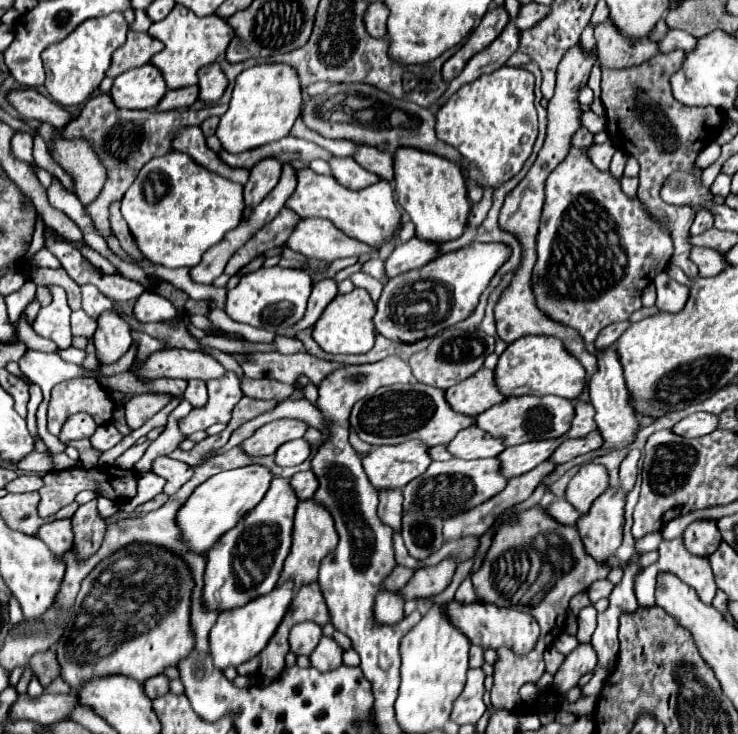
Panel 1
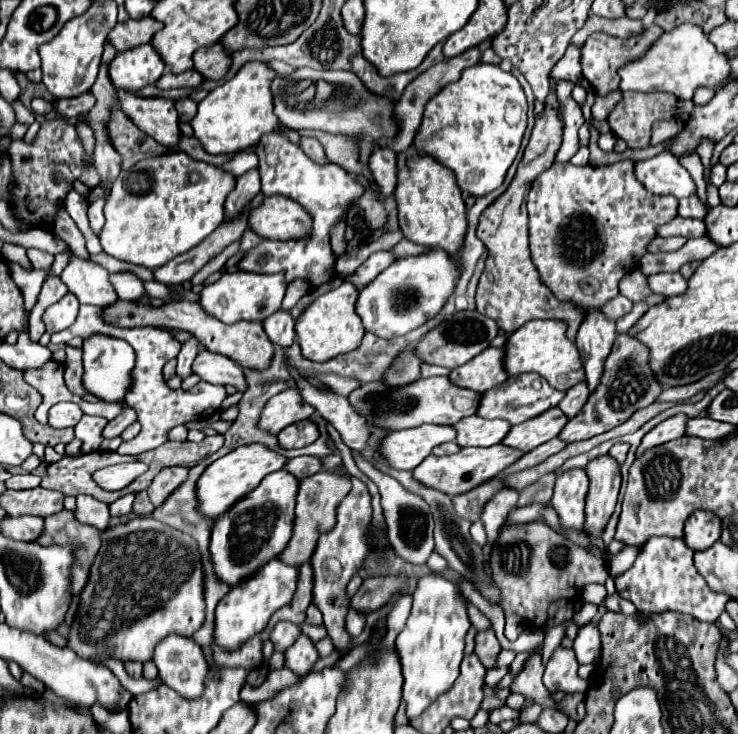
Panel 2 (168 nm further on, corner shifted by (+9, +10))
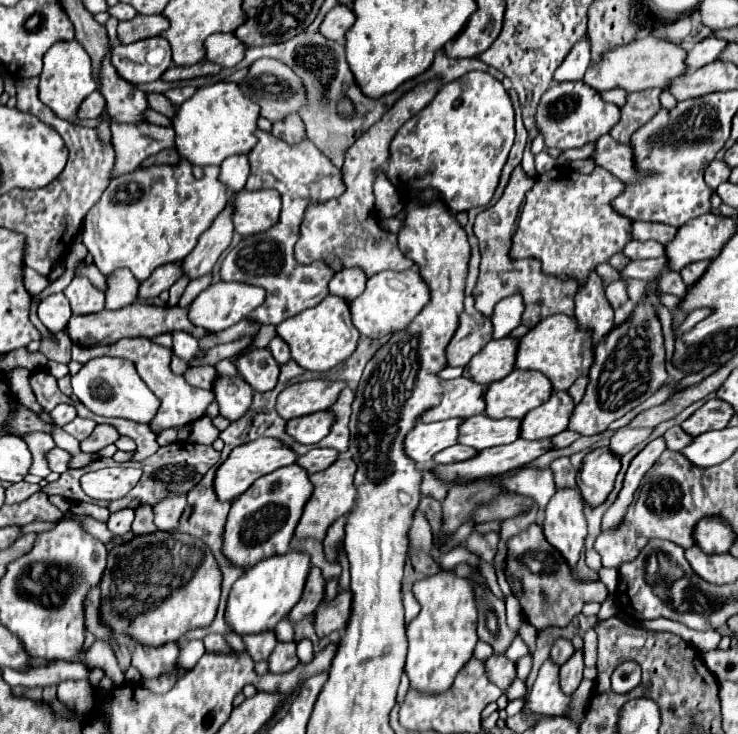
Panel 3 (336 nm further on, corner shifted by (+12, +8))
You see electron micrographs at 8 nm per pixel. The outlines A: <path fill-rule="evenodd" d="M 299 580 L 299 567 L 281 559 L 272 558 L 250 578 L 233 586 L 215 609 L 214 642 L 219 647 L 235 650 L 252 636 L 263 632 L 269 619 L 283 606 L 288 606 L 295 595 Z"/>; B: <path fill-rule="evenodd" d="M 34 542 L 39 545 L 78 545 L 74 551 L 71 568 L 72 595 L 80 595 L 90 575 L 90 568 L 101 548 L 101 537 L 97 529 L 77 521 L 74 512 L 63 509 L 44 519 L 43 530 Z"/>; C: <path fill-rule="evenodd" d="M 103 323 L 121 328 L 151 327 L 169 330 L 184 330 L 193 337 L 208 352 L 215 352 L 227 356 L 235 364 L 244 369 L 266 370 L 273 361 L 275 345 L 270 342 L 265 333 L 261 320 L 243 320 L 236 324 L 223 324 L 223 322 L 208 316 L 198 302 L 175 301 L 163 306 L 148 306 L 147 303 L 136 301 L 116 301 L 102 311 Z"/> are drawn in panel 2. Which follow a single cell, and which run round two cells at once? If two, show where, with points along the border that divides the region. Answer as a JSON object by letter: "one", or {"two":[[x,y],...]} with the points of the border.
{"A":"one","B":"one","C":"one"}

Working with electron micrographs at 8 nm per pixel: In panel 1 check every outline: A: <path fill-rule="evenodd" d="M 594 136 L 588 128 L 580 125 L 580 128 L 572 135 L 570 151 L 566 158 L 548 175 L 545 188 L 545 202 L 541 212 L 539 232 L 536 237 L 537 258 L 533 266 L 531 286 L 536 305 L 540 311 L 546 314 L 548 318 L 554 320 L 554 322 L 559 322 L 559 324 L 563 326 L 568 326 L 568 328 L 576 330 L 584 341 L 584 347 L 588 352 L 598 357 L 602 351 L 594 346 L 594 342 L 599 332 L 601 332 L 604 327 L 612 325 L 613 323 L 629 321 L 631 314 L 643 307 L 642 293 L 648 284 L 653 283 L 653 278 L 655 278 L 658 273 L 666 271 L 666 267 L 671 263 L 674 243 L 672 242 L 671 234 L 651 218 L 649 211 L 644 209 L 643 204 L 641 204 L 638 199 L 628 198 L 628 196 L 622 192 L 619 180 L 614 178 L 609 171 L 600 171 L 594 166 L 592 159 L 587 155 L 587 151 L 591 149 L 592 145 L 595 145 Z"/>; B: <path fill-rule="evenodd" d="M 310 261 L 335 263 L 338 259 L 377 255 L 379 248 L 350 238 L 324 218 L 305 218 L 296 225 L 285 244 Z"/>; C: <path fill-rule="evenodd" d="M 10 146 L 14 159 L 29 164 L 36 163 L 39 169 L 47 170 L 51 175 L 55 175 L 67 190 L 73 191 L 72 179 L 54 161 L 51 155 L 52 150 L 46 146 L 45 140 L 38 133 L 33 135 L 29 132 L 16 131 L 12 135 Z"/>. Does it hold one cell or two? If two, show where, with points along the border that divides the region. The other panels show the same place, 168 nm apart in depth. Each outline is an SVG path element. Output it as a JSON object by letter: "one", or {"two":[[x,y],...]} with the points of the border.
{"A":"one","B":"one","C":{"two":[[33,135],[32,156],[35,162]]}}

